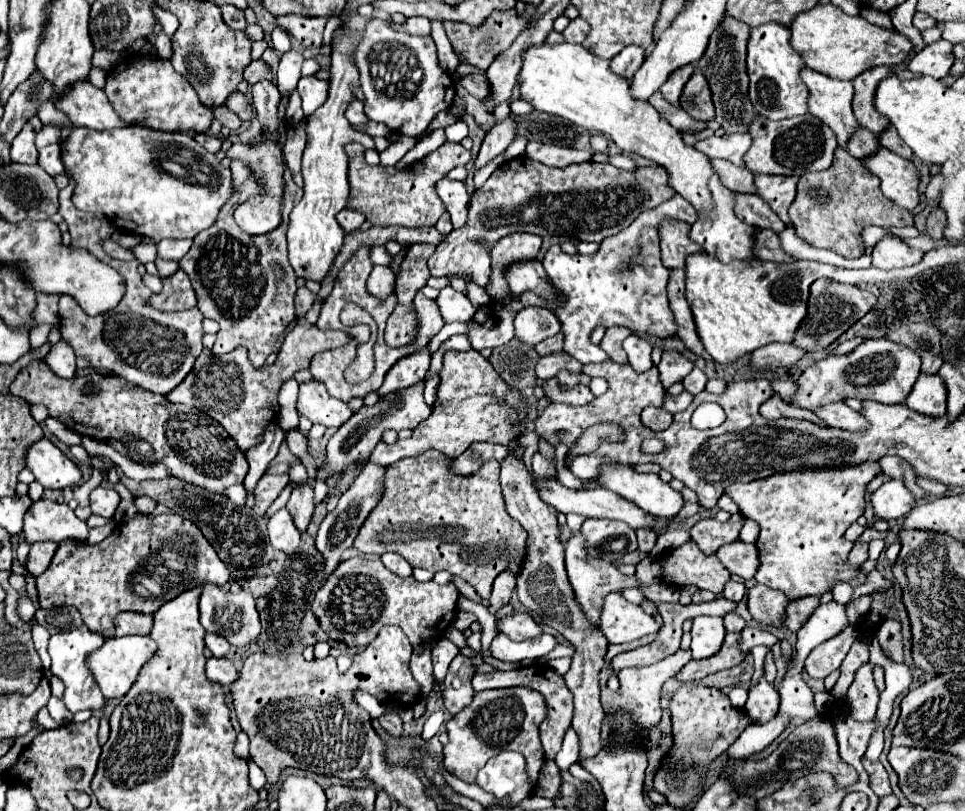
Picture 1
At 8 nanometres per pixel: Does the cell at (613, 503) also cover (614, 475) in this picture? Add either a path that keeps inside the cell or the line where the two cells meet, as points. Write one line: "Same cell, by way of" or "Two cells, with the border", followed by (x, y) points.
Two cells, with the border (600, 487), (608, 488), (619, 494), (619, 496), (629, 499), (647, 514), (671, 520)

